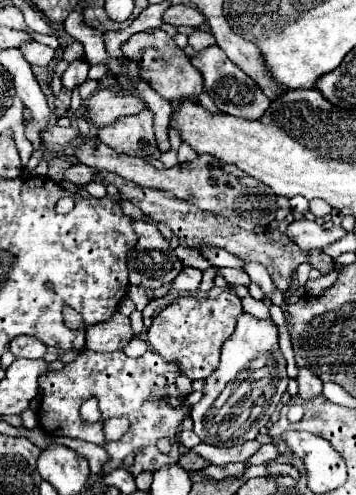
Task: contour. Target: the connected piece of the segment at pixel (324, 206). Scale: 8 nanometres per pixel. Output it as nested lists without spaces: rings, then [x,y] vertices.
[[[313,199],[313,201],[309,201],[309,211],[311,211],[315,217],[325,217],[325,215],[329,215],[333,209],[331,209],[329,203],[325,203],[325,201],[321,201],[321,199]]]

